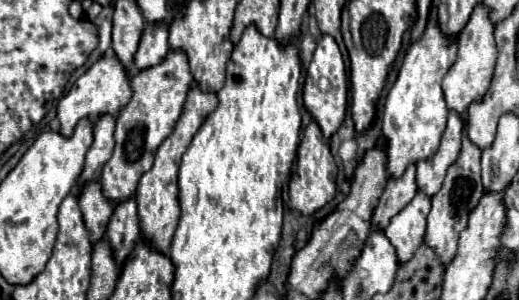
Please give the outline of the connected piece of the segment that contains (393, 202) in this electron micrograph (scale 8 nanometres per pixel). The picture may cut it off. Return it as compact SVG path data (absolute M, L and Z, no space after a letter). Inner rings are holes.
M410 165L402 177L398 179L388 179L388 185L380 197L378 207L372 213L372 225L374 229L384 231L390 223L390 219L400 213L416 195L418 187L416 187L416 167Z

